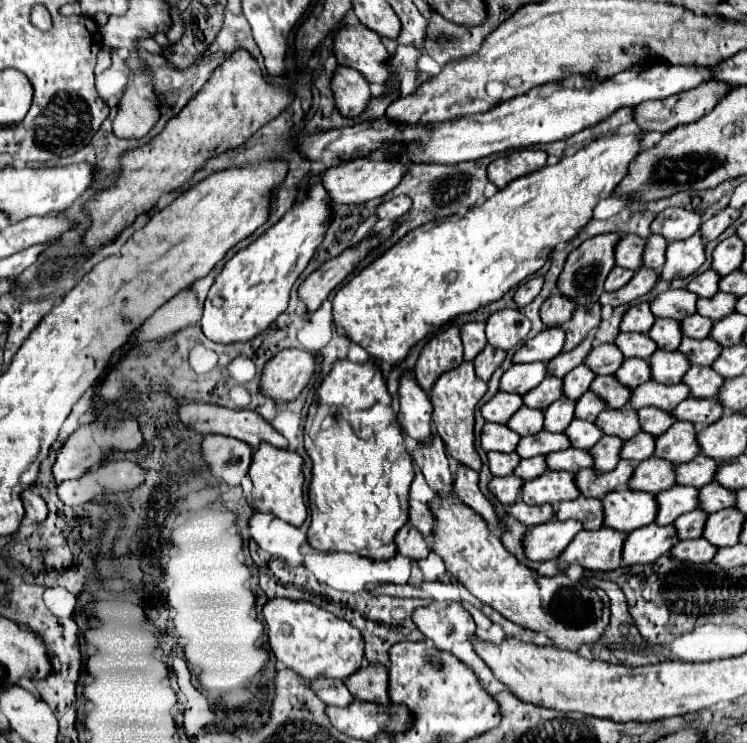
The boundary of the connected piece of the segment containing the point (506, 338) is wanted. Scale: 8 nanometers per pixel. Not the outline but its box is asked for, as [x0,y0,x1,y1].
[486,309,530,351]

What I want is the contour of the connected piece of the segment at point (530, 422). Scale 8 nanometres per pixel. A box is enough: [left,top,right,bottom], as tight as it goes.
[508,407,544,435]

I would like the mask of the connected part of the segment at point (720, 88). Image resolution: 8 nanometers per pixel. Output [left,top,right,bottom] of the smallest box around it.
[634,81,730,133]

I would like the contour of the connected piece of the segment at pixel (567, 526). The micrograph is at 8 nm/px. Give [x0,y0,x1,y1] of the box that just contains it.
[524,521,582,561]

